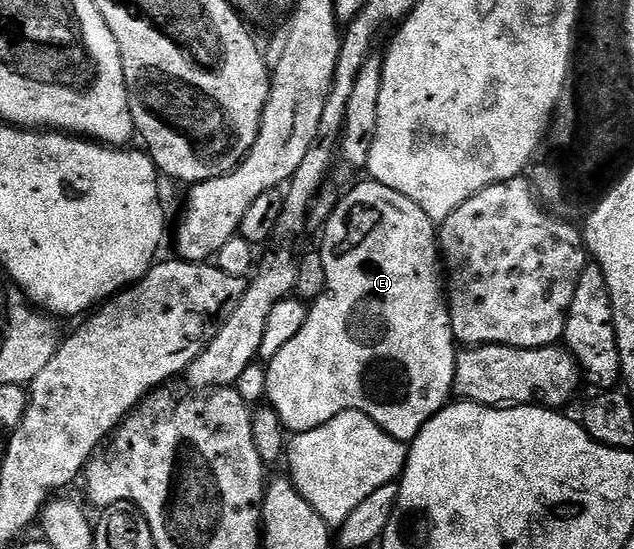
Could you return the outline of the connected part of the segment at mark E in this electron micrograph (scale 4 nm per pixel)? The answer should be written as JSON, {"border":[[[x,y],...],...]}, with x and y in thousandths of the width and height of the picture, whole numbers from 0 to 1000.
{"border":[[[591,330],[568,333],[544,362],[538,361],[524,383],[516,406],[509,408],[511,437],[502,444],[508,477],[514,483],[514,526],[486,559],[483,592],[470,599],[470,607],[445,636],[438,636],[435,648],[421,656],[420,670],[420,727],[429,747],[438,752],[442,772],[450,787],[475,792],[489,781],[502,781],[502,774],[514,774],[533,752],[547,749],[569,749],[577,752],[604,781],[609,792],[621,796],[628,805],[644,811],[655,800],[656,791],[680,767],[708,732],[715,718],[713,703],[719,685],[719,648],[722,627],[713,612],[713,587],[707,568],[703,543],[703,515],[697,506],[697,466],[691,455],[691,413],[678,395],[647,359],[634,359],[621,344]]]}

